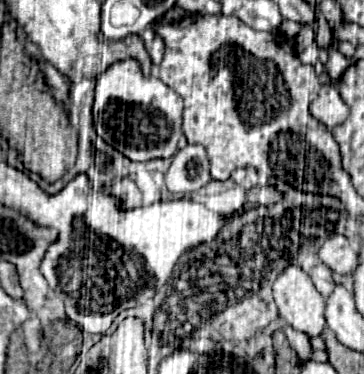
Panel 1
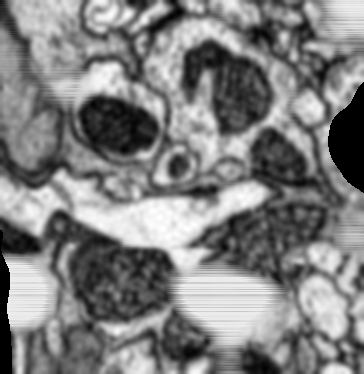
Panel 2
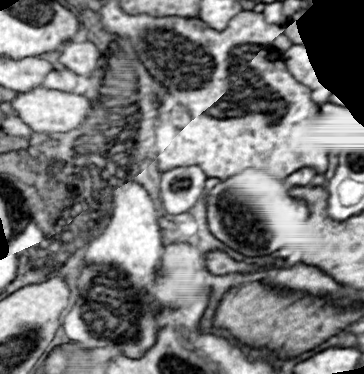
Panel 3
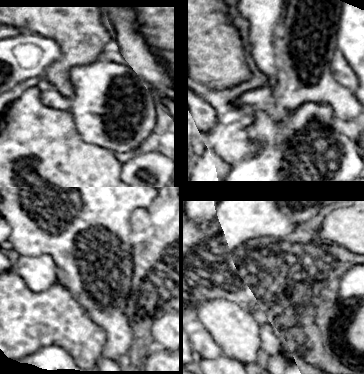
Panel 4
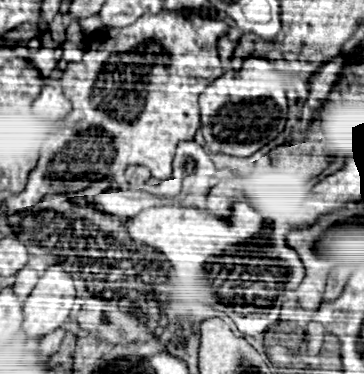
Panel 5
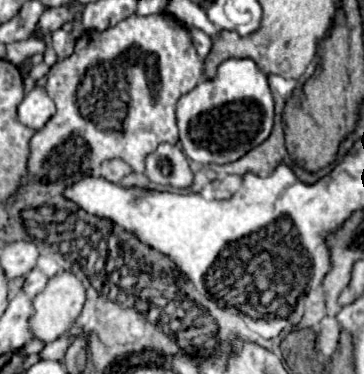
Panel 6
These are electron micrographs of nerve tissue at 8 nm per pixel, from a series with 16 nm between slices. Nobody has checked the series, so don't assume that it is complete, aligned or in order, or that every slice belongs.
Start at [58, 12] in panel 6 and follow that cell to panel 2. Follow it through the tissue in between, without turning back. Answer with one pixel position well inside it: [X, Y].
[290, 17]

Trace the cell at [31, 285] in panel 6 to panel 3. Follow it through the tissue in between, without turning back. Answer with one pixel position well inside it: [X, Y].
[60, 78]

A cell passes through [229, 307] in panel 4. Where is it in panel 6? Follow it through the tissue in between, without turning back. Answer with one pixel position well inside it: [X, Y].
[52, 310]

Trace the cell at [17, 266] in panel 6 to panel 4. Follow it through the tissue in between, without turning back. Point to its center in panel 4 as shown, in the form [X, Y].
[169, 331]

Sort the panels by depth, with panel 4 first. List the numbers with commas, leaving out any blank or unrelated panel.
4, 3, 5, 1, 2, 6

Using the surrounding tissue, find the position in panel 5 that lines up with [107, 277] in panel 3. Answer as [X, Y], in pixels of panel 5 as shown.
[217, 274]

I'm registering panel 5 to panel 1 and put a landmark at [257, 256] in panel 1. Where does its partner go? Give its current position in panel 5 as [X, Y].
[89, 259]

